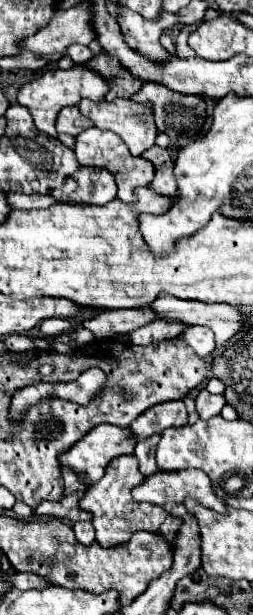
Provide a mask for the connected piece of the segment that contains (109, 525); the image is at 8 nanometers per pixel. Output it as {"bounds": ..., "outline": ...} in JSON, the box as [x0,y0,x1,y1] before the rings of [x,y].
{"bounds":[79,455,175,547],"outline":[[[123,455],[115,457],[105,469],[105,475],[99,483],[91,485],[85,495],[79,501],[79,507],[93,513],[93,527],[97,531],[97,543],[103,547],[115,547],[131,539],[137,531],[149,531],[149,533],[165,533],[169,541],[173,541],[175,529],[167,527],[169,513],[165,513],[161,507],[151,503],[139,503],[131,497],[131,489],[143,481],[143,475],[137,467],[135,455]]]}

